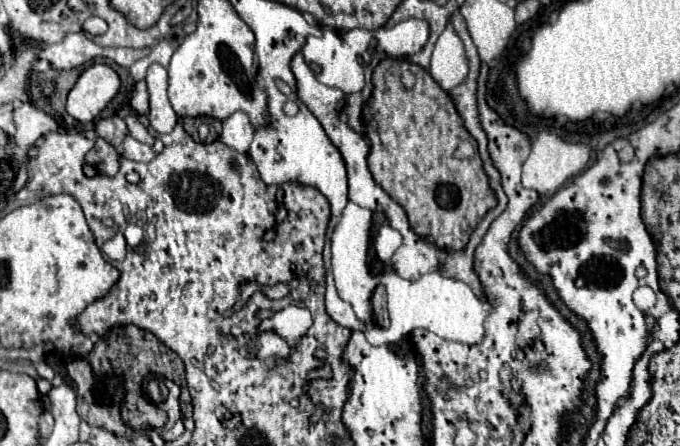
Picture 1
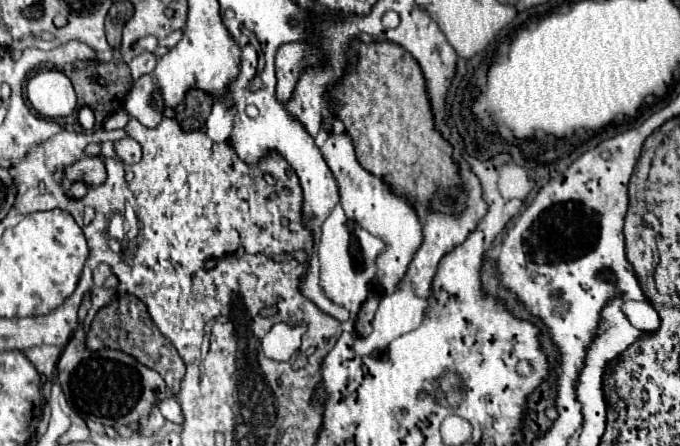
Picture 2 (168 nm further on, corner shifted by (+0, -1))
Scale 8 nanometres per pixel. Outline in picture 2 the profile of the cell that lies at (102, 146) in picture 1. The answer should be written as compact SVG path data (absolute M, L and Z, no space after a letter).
M82 157L80 161L66 167L64 177L68 183L84 181L86 185L102 185L106 181L106 169L98 157Z

